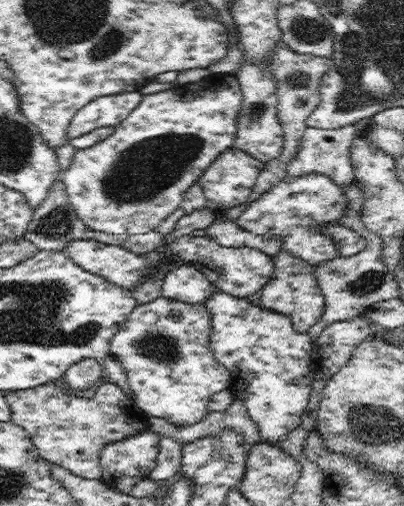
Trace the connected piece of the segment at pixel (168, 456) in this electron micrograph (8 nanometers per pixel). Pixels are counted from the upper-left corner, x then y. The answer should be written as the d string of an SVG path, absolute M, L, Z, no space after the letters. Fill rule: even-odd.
M167 434L159 436L159 453L155 469L149 474L152 480L168 485L181 473L183 445Z

